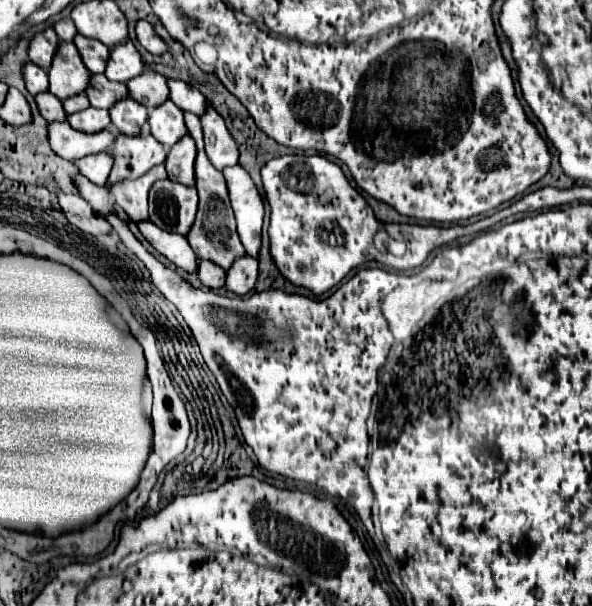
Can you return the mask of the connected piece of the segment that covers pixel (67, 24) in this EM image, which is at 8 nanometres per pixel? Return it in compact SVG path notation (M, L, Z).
M63 19L59 23L55 23L55 33L59 35L61 41L73 41L73 37L77 35L77 29L75 29L75 23L71 19Z

